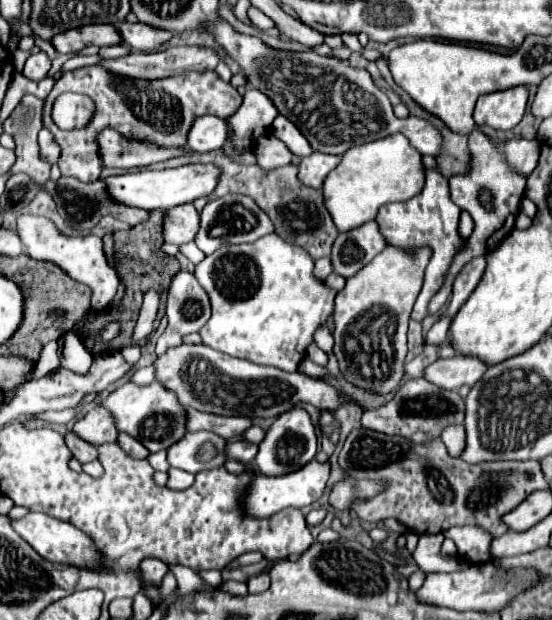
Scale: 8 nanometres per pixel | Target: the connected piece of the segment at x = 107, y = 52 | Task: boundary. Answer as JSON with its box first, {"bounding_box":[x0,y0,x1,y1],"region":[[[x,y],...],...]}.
{"bounding_box":[99,45,129,59],"region":[[[121,45],[101,47],[99,55],[105,59],[117,59],[129,53],[129,48]]]}

